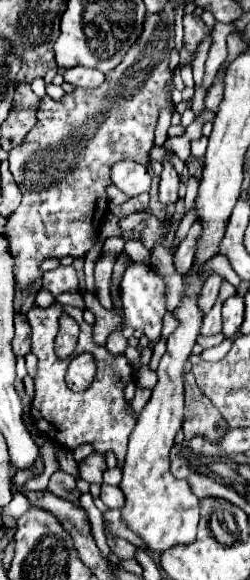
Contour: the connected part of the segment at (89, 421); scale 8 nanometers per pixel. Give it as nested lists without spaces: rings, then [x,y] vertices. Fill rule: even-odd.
[[[53,303],[51,307],[33,307],[27,313],[27,319],[33,327],[31,353],[37,357],[37,373],[33,379],[35,381],[35,397],[31,403],[31,415],[33,415],[35,425],[39,427],[41,433],[45,433],[47,437],[51,437],[53,441],[57,441],[59,445],[63,445],[71,451],[85,443],[89,443],[96,452],[101,454],[114,451],[119,465],[123,465],[129,435],[131,435],[131,429],[135,427],[135,413],[127,411],[127,403],[123,397],[125,385],[133,381],[133,367],[129,365],[127,357],[113,355],[105,347],[101,347],[93,341],[93,327],[85,323],[79,307],[57,305],[57,303]],[[61,315],[73,317],[81,329],[79,339],[77,339],[77,349],[71,353],[71,357],[85,353],[85,351],[95,355],[97,375],[95,375],[93,385],[83,393],[75,393],[65,385],[65,371],[67,371],[71,357],[59,359],[55,355],[55,337],[59,333],[59,317]]]

